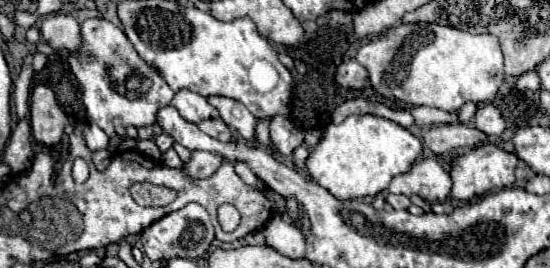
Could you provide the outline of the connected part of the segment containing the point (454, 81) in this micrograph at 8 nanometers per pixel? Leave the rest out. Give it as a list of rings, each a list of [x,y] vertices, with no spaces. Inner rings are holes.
[[[398,24],[384,34],[362,42],[356,60],[368,70],[370,84],[386,98],[396,98],[412,106],[432,106],[446,112],[458,110],[464,102],[492,102],[504,84],[504,56],[498,38],[490,34],[470,34],[440,24]]]

